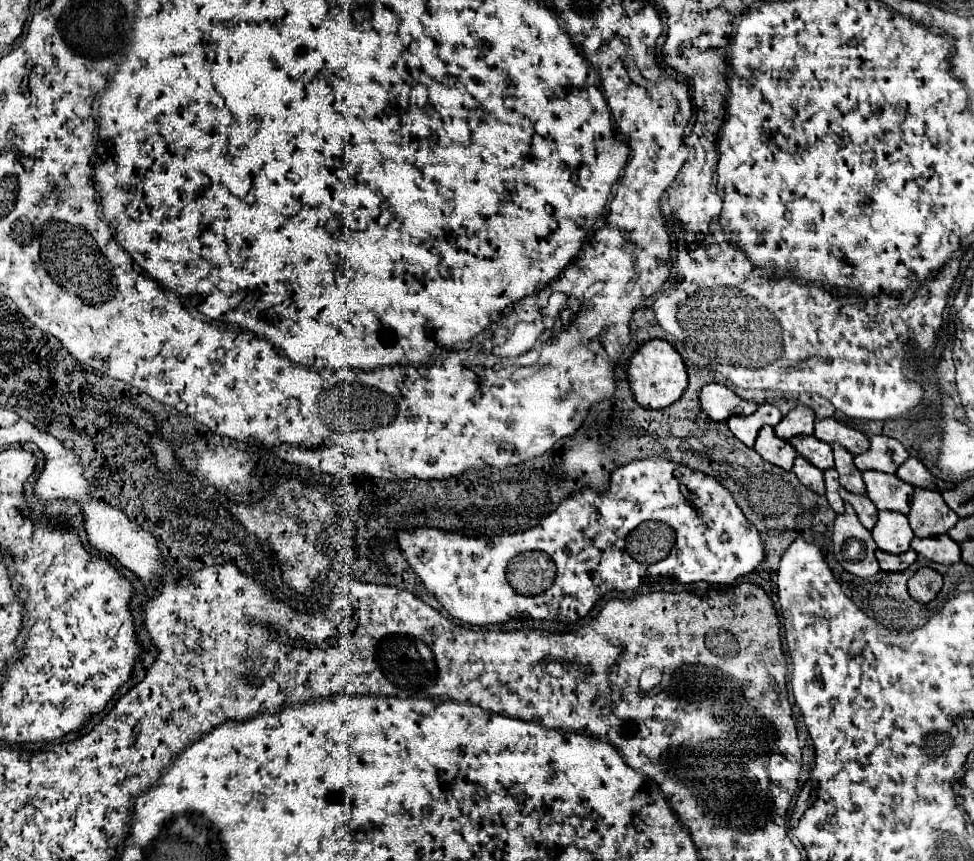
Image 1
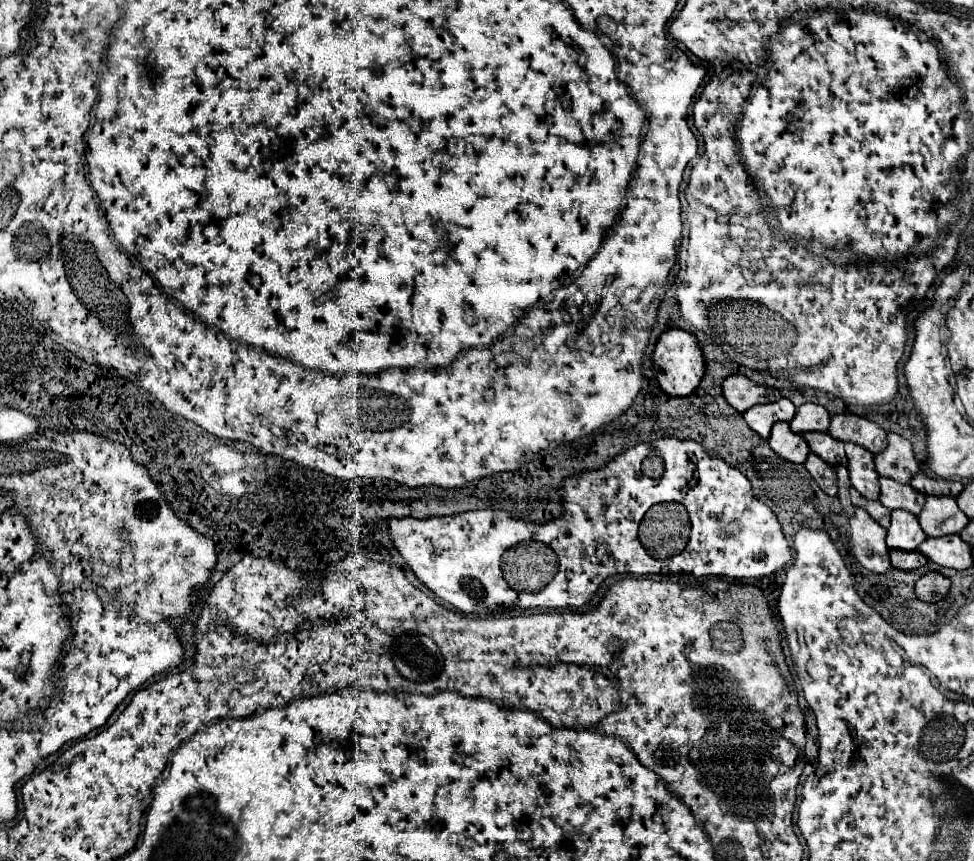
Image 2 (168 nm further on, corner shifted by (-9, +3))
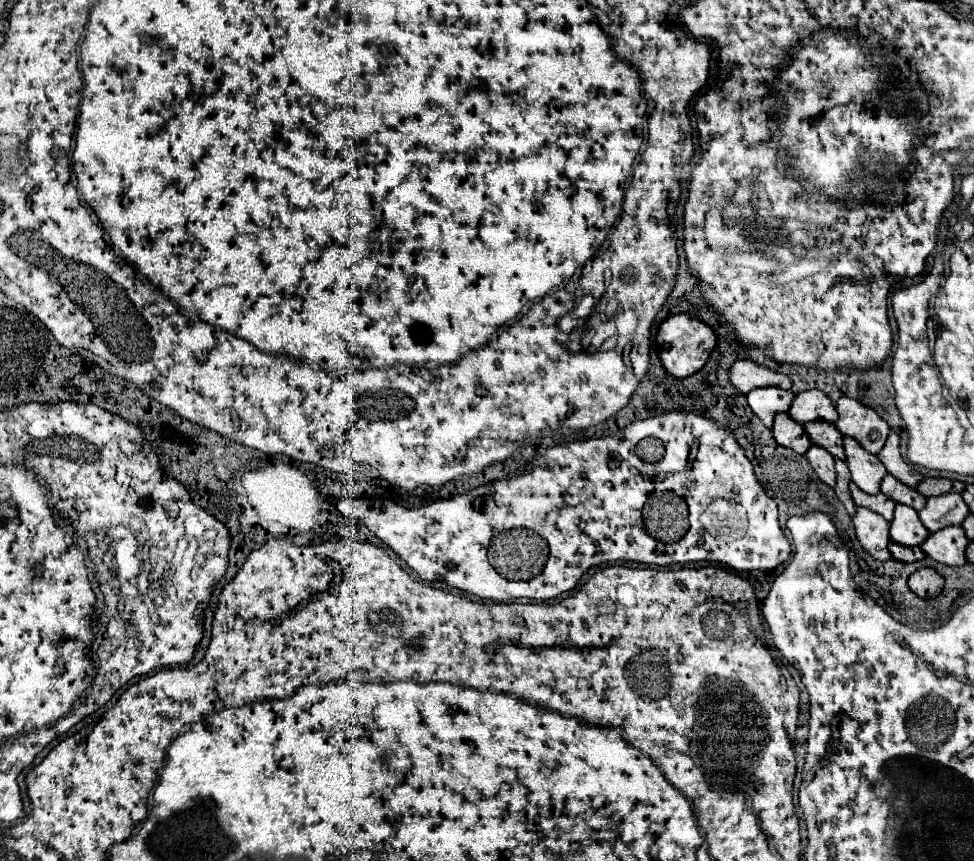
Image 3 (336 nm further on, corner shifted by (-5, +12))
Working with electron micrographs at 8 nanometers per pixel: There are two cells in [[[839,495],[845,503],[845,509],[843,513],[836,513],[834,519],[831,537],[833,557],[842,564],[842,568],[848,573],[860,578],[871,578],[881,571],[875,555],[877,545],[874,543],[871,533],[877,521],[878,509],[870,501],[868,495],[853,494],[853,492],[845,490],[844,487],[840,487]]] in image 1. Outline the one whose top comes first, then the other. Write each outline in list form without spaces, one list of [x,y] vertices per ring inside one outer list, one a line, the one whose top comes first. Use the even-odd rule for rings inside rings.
[[[840,487],[839,495],[844,503],[848,503],[854,508],[862,527],[867,528],[868,531],[873,530],[877,521],[878,509],[870,501],[869,496],[865,494],[853,494],[853,492],[845,490],[844,487]]]
[[[845,503],[843,513],[836,513],[834,519],[831,537],[833,557],[848,573],[871,578],[881,571],[876,549],[871,531],[862,527],[854,508]]]

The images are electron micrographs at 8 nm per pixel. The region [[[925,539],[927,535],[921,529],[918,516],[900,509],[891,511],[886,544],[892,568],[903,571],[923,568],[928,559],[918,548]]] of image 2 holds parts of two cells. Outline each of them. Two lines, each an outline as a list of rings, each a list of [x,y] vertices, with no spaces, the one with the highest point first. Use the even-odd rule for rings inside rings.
[[[900,509],[891,511],[890,527],[886,536],[889,550],[915,551],[925,539],[927,535],[921,529],[918,516]]]
[[[900,549],[889,550],[890,563],[894,569],[902,569],[903,571],[914,571],[923,568],[928,563],[927,557],[923,556],[919,550],[900,551]]]

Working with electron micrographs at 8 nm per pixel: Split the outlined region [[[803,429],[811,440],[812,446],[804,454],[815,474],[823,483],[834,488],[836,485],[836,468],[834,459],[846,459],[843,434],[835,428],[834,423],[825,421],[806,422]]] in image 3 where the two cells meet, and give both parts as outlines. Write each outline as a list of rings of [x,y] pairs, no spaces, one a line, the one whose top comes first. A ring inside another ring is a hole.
[[[825,421],[806,422],[802,424],[803,429],[811,440],[812,444],[824,448],[832,454],[834,459],[846,459],[843,444],[843,434],[835,428],[834,423]]]
[[[812,444],[804,455],[821,481],[834,488],[836,485],[836,468],[832,454],[829,454],[824,448]]]

